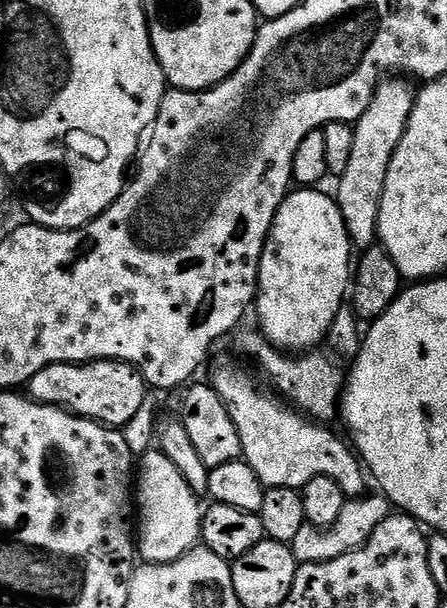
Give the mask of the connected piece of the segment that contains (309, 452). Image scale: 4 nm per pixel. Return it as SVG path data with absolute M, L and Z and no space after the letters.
M232 361L218 362L212 369L210 384L224 400L230 419L234 419L234 427L238 427L242 460L265 487L301 490L312 477L329 477L342 487L345 498L355 499L367 490L364 488L370 485L370 481L366 470L345 438L344 442L328 427L286 407L279 396L271 392L259 393L255 379L242 366Z

